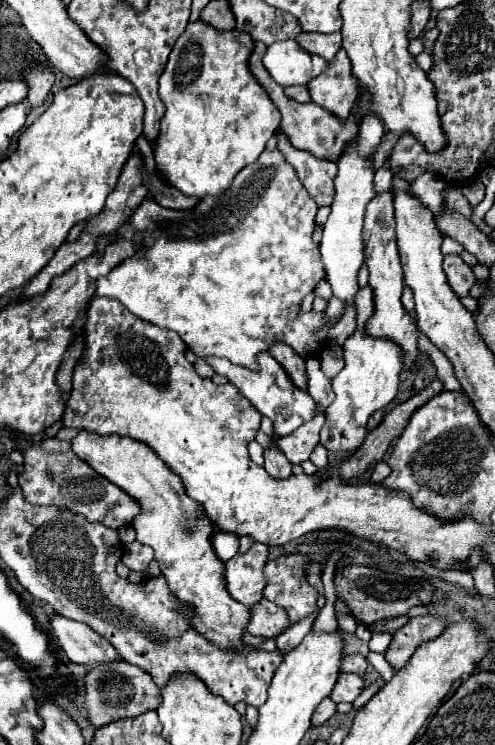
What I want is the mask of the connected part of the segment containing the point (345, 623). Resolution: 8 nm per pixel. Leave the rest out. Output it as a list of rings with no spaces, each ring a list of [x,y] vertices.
[[[336,612],[335,613],[339,628],[348,634],[355,634],[358,623],[356,619],[344,613]]]

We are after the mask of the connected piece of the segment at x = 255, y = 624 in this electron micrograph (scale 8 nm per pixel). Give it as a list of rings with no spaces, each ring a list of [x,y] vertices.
[[[262,598],[262,602],[258,602],[258,606],[250,608],[248,632],[252,636],[262,636],[262,638],[270,640],[270,638],[276,638],[278,634],[282,634],[286,628],[290,628],[286,610],[268,602],[266,598]]]

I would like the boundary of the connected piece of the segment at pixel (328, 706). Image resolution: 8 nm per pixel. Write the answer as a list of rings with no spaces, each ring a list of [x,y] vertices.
[[[324,698],[324,700],[318,704],[318,708],[316,708],[314,716],[312,716],[312,726],[326,722],[332,714],[336,714],[336,704],[334,704],[330,698]]]

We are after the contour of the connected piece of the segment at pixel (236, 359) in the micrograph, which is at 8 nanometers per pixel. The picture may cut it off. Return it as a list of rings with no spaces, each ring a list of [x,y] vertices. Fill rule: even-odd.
[[[264,150],[254,164],[240,170],[226,192],[206,196],[190,210],[168,210],[154,200],[144,200],[126,226],[118,228],[110,238],[100,238],[98,252],[120,236],[132,238],[134,242],[142,240],[142,248],[106,278],[98,278],[96,296],[116,298],[144,322],[174,330],[198,358],[228,358],[232,364],[258,370],[256,356],[268,352],[274,342],[286,342],[304,360],[318,358],[328,348],[328,342],[316,336],[328,322],[326,314],[316,310],[300,314],[302,298],[326,278],[320,248],[312,242],[316,212],[316,202],[282,152]]]

